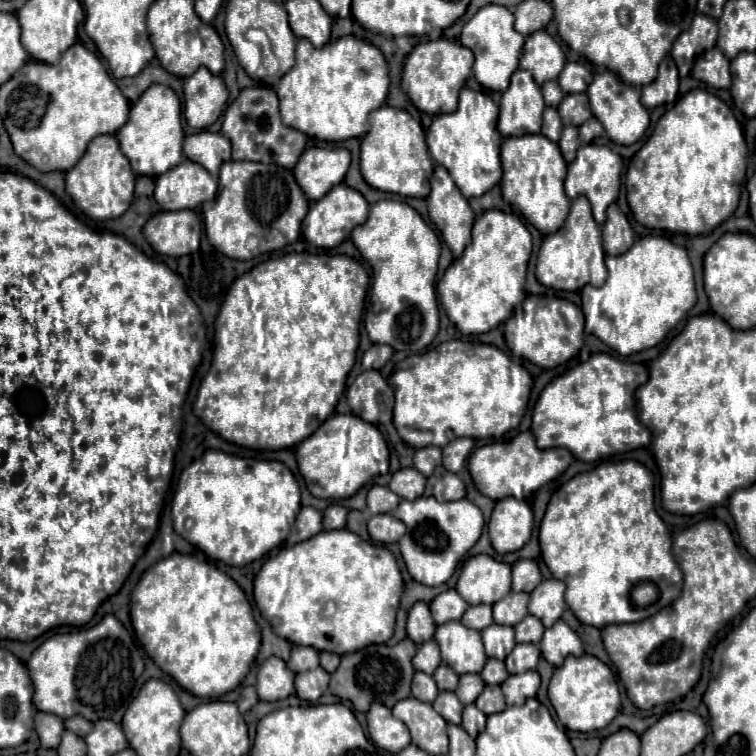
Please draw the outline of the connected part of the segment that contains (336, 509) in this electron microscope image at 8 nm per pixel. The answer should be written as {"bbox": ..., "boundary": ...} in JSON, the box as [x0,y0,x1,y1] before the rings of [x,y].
{"bbox":[324,504,348,530],"boundary":[[[332,504],[324,510],[324,530],[336,530],[336,528],[344,528],[346,526],[346,516],[348,510],[340,504]]]}

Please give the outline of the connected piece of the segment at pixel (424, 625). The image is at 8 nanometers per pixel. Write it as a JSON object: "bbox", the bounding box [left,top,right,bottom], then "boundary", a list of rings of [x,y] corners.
{"bbox":[408,602,436,644],"boundary":[[[416,602],[408,612],[408,638],[416,644],[422,644],[424,640],[430,640],[434,636],[436,624],[432,620],[432,614],[428,612],[426,602]]]}

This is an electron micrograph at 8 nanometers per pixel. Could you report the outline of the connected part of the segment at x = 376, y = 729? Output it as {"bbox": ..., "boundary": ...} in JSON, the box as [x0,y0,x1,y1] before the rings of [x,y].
{"bbox":[366,702,410,754],"boundary":[[[372,702],[372,708],[366,714],[368,718],[368,734],[372,742],[392,754],[398,754],[402,748],[410,744],[410,732],[404,722],[396,720],[392,716],[390,708],[384,708],[384,704]]]}

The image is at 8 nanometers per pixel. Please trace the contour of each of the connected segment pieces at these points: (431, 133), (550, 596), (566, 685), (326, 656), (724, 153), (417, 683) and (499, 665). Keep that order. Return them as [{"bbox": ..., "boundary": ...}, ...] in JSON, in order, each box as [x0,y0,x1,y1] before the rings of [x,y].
[{"bbox":[426,88,502,198],"boundary":[[[462,88],[458,110],[450,114],[434,116],[428,128],[426,144],[430,156],[438,164],[448,168],[450,176],[456,180],[456,186],[466,198],[486,194],[502,178],[502,166],[500,166],[502,136],[496,128],[496,112],[498,106],[492,102],[488,94],[472,88]]]},{"bbox":[528,578,566,628],"boundary":[[[550,578],[550,580],[542,580],[530,594],[528,612],[540,618],[546,628],[550,628],[556,620],[560,620],[562,612],[566,610],[564,588],[566,586],[562,580]]]},{"bbox":[548,654,620,732],"boundary":[[[584,654],[580,658],[568,656],[560,668],[554,668],[554,676],[548,686],[548,698],[556,710],[558,721],[568,731],[592,732],[603,729],[620,710],[616,678],[612,670],[592,654]]]},{"bbox":[320,652,340,672],"boundary":[[[320,652],[320,666],[326,670],[326,672],[334,672],[340,664],[340,656],[338,654],[332,654],[332,652]]]},{"bbox":[626,88,747,234],"boundary":[[[704,88],[690,90],[658,120],[648,142],[630,160],[626,190],[634,218],[656,230],[710,234],[738,208],[747,156],[744,130],[732,110]]]},{"bbox":[412,672,438,702],"boundary":[[[416,672],[412,680],[412,696],[424,702],[434,702],[436,694],[438,694],[438,688],[434,678],[428,676],[426,672]]]},{"bbox":[480,658,508,684],"boundary":[[[488,658],[482,672],[480,672],[480,676],[486,684],[502,684],[508,678],[508,672],[506,672],[506,666],[504,666],[502,660]]]}]

